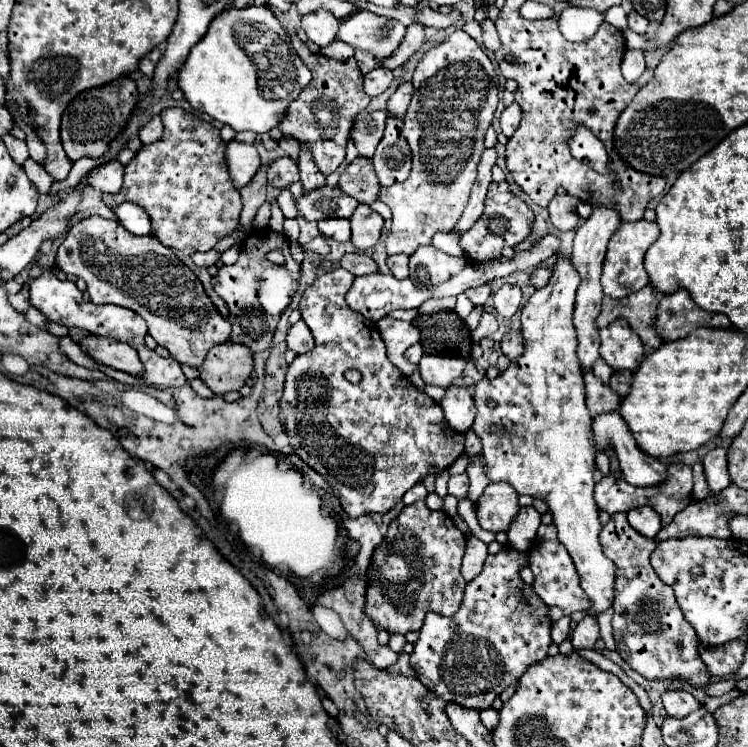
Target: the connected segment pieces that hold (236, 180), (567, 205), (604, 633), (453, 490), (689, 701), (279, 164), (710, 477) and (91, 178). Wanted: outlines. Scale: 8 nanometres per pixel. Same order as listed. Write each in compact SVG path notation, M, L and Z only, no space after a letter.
M237 141L227 143L225 163L229 167L231 181L237 189L241 189L245 183L249 183L249 179L261 167L259 153L257 153L255 145L245 145L245 143L237 143Z
M555 195L547 207L549 215L551 215L551 223L559 231L577 229L579 221L581 221L577 215L577 205L579 205L579 201L573 199L573 195Z
M609 607L607 611L603 611L603 613L597 617L597 621L599 621L601 637L603 637L605 645L607 645L607 649L615 651L617 647L615 647L615 641L613 641L613 635L611 635L611 617L613 617L613 607Z
M467 473L451 475L451 479L449 479L449 495L457 497L457 499L467 499L467 493L469 493L469 477L467 477Z
M665 691L663 693L663 705L665 705L665 711L667 711L667 717L687 717L691 711L699 709L701 703L687 691Z
M291 157L275 159L275 161L269 165L267 177L269 177L269 183L271 183L273 187L285 189L285 187L289 187L291 183L299 181L299 169L297 169L297 163L295 163Z
M717 447L717 449L709 451L703 457L703 467L705 467L705 477L709 483L709 489L713 493L721 493L723 489L729 487L731 479L727 473L727 449Z
M113 159L113 161L105 163L103 167L91 169L79 181L81 183L87 181L89 187L103 191L103 193L117 193L121 189L121 183L123 183L123 165L117 159Z

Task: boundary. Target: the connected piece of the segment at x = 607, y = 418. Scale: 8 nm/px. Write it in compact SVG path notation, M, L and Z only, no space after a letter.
M605 413L605 415L597 415L597 419L593 419L593 439L595 439L595 447L597 451L603 451L609 443L619 459L621 465L621 473L625 475L623 479L635 487L655 487L665 483L667 477L667 465L661 463L659 459L645 455L643 451L639 451L639 447L635 445L635 439L631 435L631 431L627 429L625 421L621 419L619 413Z

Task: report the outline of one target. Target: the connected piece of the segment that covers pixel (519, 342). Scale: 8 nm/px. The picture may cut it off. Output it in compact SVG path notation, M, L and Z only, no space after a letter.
M513 331L513 333L507 333L503 339L501 339L501 353L505 353L511 361L517 359L523 351L523 337L521 333Z

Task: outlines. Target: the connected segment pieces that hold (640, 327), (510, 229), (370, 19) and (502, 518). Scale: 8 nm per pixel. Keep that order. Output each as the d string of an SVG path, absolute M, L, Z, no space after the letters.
M651 285L643 287L641 291L627 295L625 299L609 299L603 297L603 309L601 315L597 319L597 327L607 327L611 321L625 317L631 325L633 331L637 331L637 335L641 337L641 341L651 347L657 349L661 345L661 337L657 333L655 325L655 315L657 315L657 293Z
M505 181L491 183L489 191L487 191L483 215L469 231L463 233L461 247L465 249L465 257L469 261L497 259L497 257L501 257L501 249L505 245L515 247L517 243L521 243L531 233L531 227L533 227L533 211L519 197L515 197L509 191L509 185Z
M359 11L339 25L339 39L355 49L371 51L375 59L389 57L401 43L405 27L389 17L379 17L371 11Z
M505 481L489 483L477 501L479 525L487 531L509 531L511 521L519 513L519 493Z

